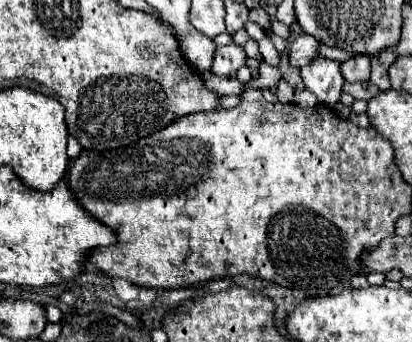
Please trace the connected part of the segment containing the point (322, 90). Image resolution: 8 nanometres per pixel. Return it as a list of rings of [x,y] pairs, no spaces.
[[[317,56],[311,60],[311,64],[301,68],[301,80],[305,88],[309,88],[317,96],[319,104],[333,108],[339,102],[343,86],[339,62]]]

